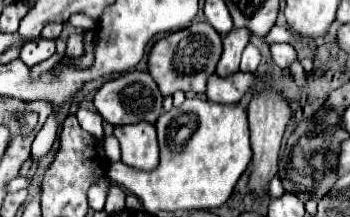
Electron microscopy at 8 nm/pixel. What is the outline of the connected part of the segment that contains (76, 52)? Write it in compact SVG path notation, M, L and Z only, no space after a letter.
M71 34L67 40L67 56L81 56L83 54L83 36Z

